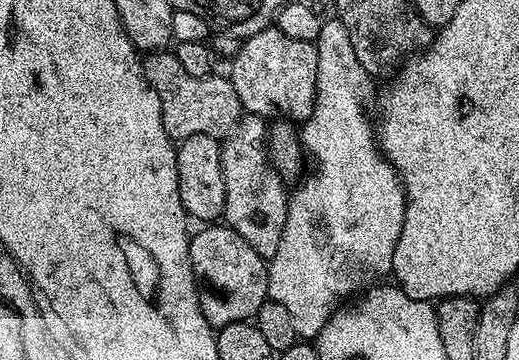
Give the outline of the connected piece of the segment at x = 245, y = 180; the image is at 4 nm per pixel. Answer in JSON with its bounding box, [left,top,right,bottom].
[222,115,289,259]

